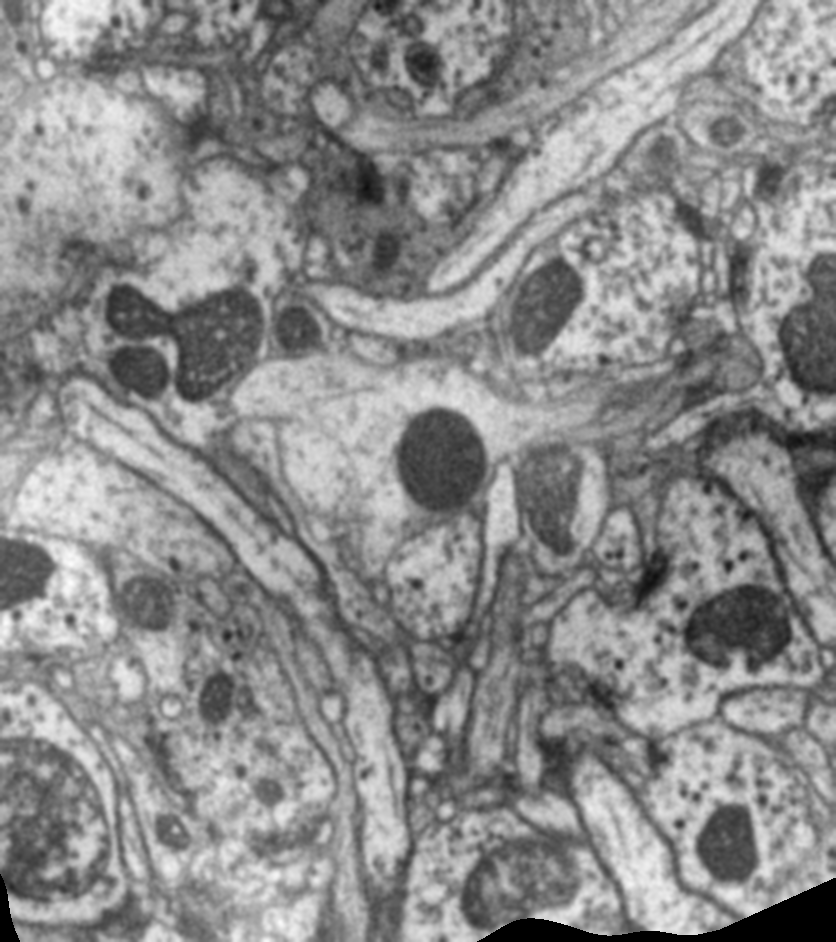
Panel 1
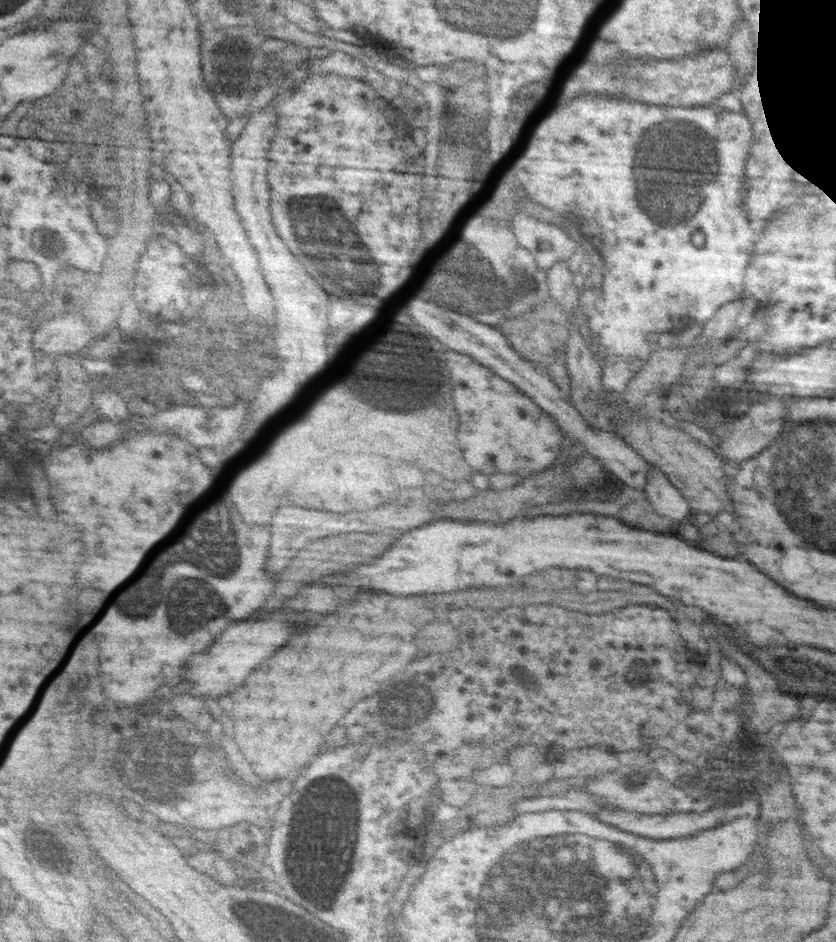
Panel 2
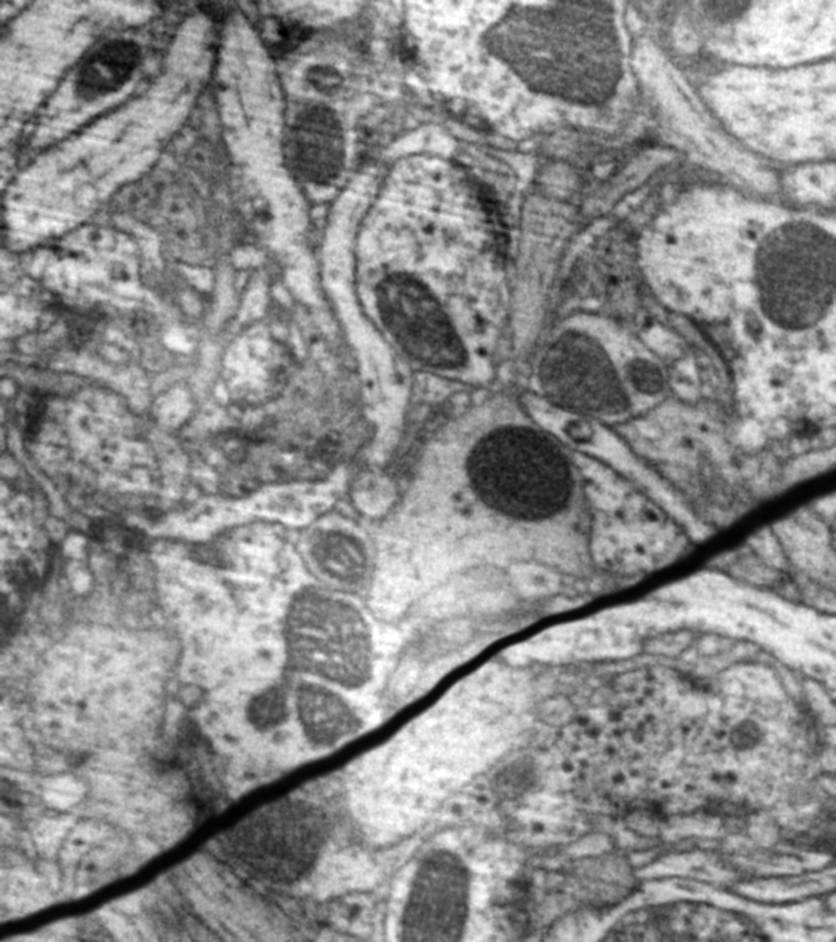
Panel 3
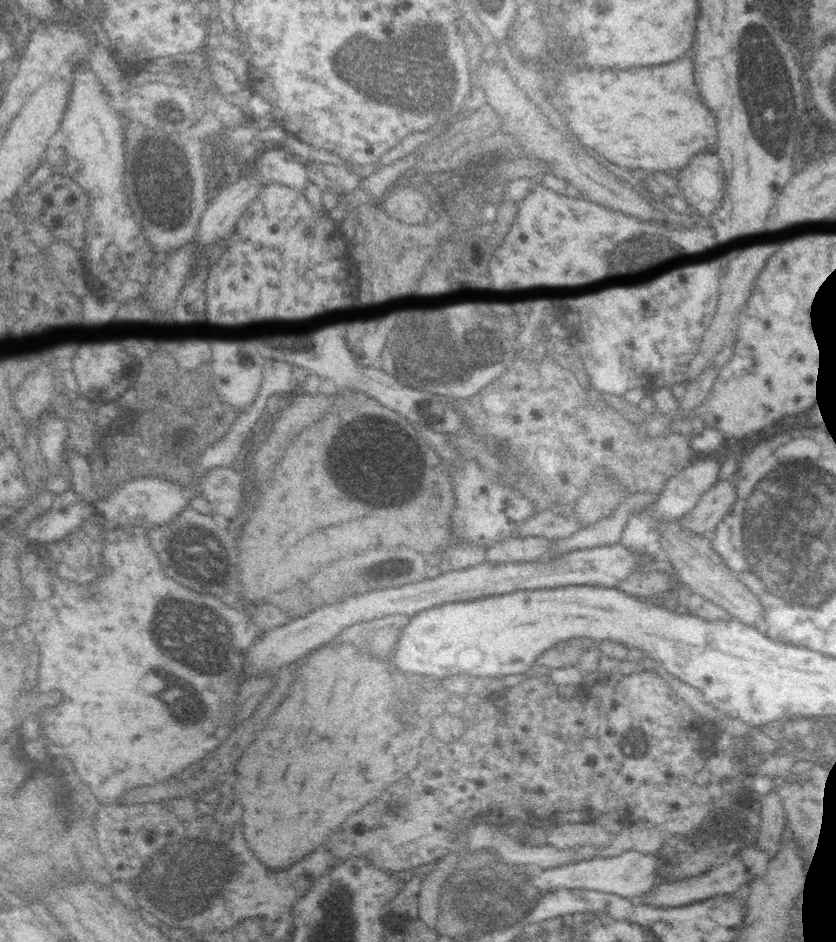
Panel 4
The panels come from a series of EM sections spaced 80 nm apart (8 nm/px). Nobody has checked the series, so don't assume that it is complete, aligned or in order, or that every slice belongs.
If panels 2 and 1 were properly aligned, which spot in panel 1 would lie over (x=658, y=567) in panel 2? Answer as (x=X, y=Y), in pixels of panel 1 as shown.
(x=375, y=770)

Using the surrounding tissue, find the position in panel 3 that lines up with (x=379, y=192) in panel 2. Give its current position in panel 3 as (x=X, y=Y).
(x=465, y=265)

